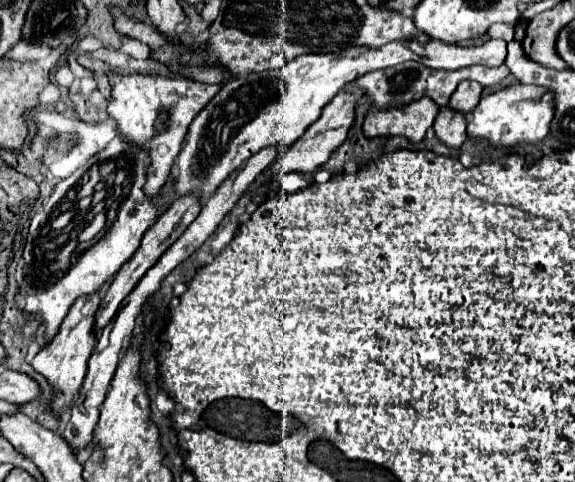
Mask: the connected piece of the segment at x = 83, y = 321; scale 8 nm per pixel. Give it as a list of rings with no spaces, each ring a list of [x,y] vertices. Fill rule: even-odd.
[[[93,293],[93,295],[83,295],[75,301],[75,305],[71,307],[69,315],[65,317],[59,333],[55,335],[55,339],[43,347],[37,357],[33,359],[33,369],[37,373],[41,373],[49,385],[53,387],[53,397],[49,401],[47,413],[55,415],[55,417],[63,417],[63,413],[67,411],[67,407],[71,405],[73,397],[77,395],[77,391],[81,389],[81,383],[85,379],[85,371],[87,371],[87,359],[91,357],[91,351],[95,347],[97,337],[93,335],[93,325],[95,325],[95,311],[101,303],[101,293]]]

